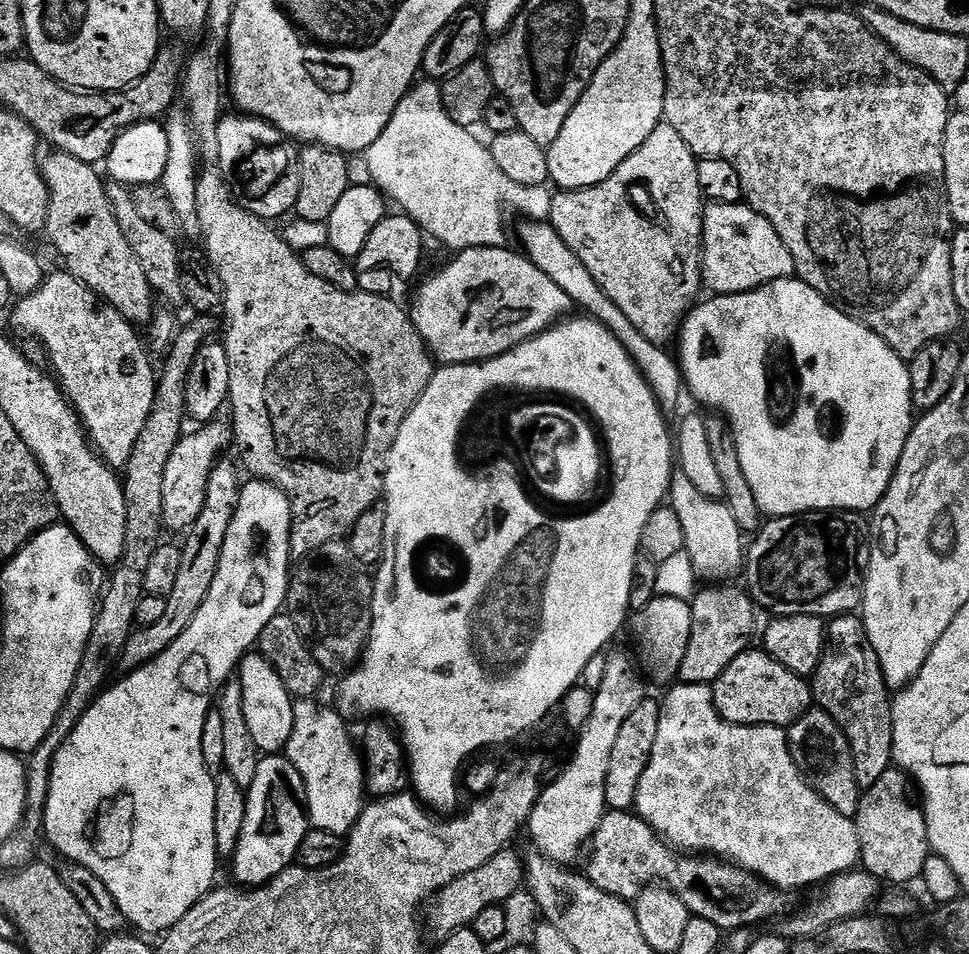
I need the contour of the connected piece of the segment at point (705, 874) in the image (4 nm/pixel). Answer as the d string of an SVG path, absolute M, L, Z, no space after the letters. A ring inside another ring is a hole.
M605 811L590 841L591 848L586 875L598 890L606 890L608 894L632 902L645 895L647 884L657 880L689 908L687 911L691 915L707 918L725 933L734 932L737 928L752 928L763 920L775 921L790 908L784 897L787 895L781 889L753 876L748 869L715 855L681 854L673 850L644 819L631 811Z

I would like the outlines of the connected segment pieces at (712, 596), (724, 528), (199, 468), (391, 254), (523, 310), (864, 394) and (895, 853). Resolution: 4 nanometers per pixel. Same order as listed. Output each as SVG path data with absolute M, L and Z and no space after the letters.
M704 586L695 593L691 601L692 606L692 633L690 642L686 646L686 654L682 658L679 679L686 684L711 685L749 647L748 631L752 628L752 608L754 601L747 591L739 592L734 586Z
M680 468L672 473L668 495L669 507L678 515L682 525L684 549L691 558L696 576L704 582L730 582L746 566L746 546L742 544L743 529L737 525L733 512L725 503L704 496L691 478Z
M217 418L205 423L197 432L189 431L181 435L178 446L174 446L174 454L170 454L170 462L166 464L164 489L162 490L161 525L172 532L187 533L188 529L198 522L198 514L202 514L206 502L206 486L212 473L212 467L218 458L225 455L224 447L231 445L234 432L231 427L223 424L223 419Z
M385 216L366 238L366 246L362 246L362 250L354 257L357 289L375 296L388 296L399 280L408 280L419 270L420 255L424 252L423 239L425 237L420 231L420 225L415 224L409 216Z
M507 247L503 248L466 248L463 249L437 276L432 276L416 292L416 301L410 307L412 323L420 332L420 337L427 344L429 352L441 365L475 364L481 360L492 360L495 356L506 354L512 348L518 347L524 340L552 327L561 319L556 308L560 308L560 292L558 286L552 288L549 280L536 276L532 268L516 268L516 257L520 254L514 250L511 256L504 256Z
M777 282L754 289L752 292L713 295L712 300L706 301L705 304L697 303L684 317L678 332L678 364L682 369L683 383L686 386L688 383L689 390L702 403L709 404L712 410L719 410L726 417L736 442L738 462L742 462L742 474L746 474L746 482L750 482L750 490L754 490L754 498L758 498L758 506L765 517L839 512L853 514L852 512L864 512L867 508L868 511L875 509L876 503L884 497L890 486L908 435L912 432L914 409L909 365L905 357L899 356L878 333L871 332L863 324L853 323L843 315L836 314L831 320L826 313L812 308L805 314L804 320L800 320L799 314L792 312L792 286L788 282Z
M892 766L882 774L878 782L861 795L854 823L860 839L863 871L881 882L889 880L892 886L904 886L900 884L923 877L924 864L930 855L928 827L923 807L918 803L917 789L907 772Z

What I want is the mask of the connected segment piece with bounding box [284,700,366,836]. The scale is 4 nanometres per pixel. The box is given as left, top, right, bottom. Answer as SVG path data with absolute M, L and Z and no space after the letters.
M298 700L293 703L292 721L294 727L290 734L284 754L289 763L295 766L299 774L302 788L306 790L308 801L309 823L318 830L326 830L334 834L345 835L350 832L356 819L366 803L366 788L352 788L352 812L344 808L344 796L334 796L333 776L340 768L336 763L332 748L340 748L340 752L348 752L352 760L362 760L359 749L350 740L347 721L337 709L318 708L315 701Z

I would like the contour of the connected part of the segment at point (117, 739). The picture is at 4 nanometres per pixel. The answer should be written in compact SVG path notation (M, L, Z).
M252 478L241 487L240 501L236 507L234 518L230 522L230 530L226 530L226 538L222 542L222 554L218 562L218 570L214 574L214 582L210 582L210 594L198 606L198 614L182 630L182 634L164 651L158 654L149 664L144 664L136 671L127 673L116 685L105 687L100 695L93 700L86 714L74 726L74 730L64 740L63 746L56 752L52 760L52 777L49 782L48 804L44 808L42 819L42 832L48 840L64 856L69 856L73 865L80 865L94 873L106 884L106 888L113 895L114 902L120 908L125 921L129 925L141 928L136 929L141 933L160 932L167 933L191 910L199 900L204 899L213 891L216 880L216 868L218 869L218 857L216 854L216 839L214 838L214 824L212 823L212 805L210 799L208 772L204 769L206 757L202 747L188 748L188 744L196 744L201 739L201 728L204 724L205 713L208 712L214 697L223 689L228 676L237 671L240 661L249 655L259 645L262 630L270 626L270 618L281 615L288 599L288 586L290 583L290 567L288 563L294 560L292 551L292 501L288 495L274 484L266 480Z

